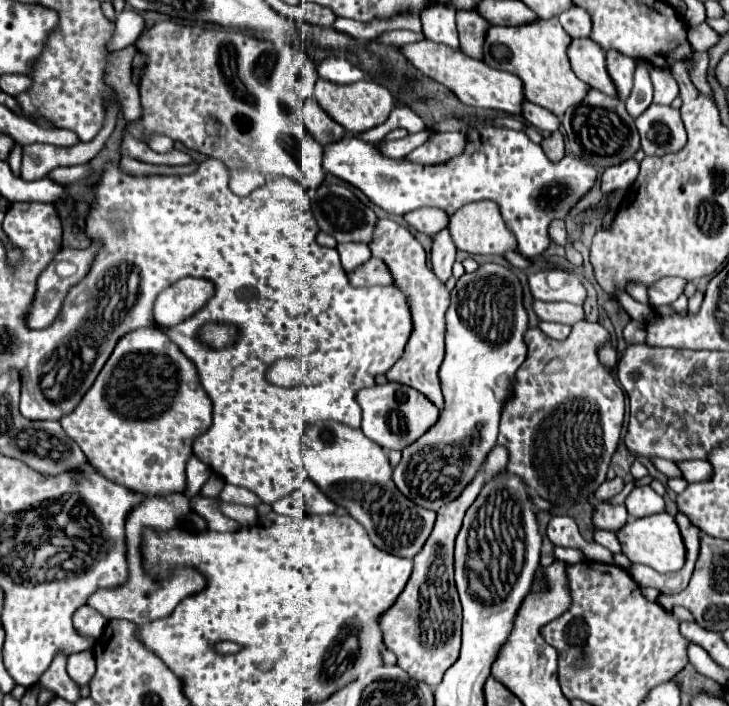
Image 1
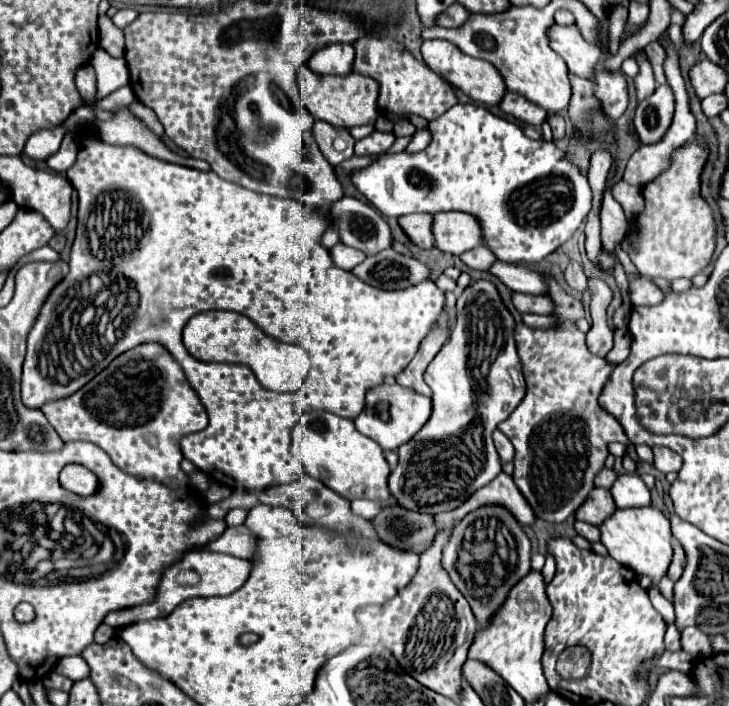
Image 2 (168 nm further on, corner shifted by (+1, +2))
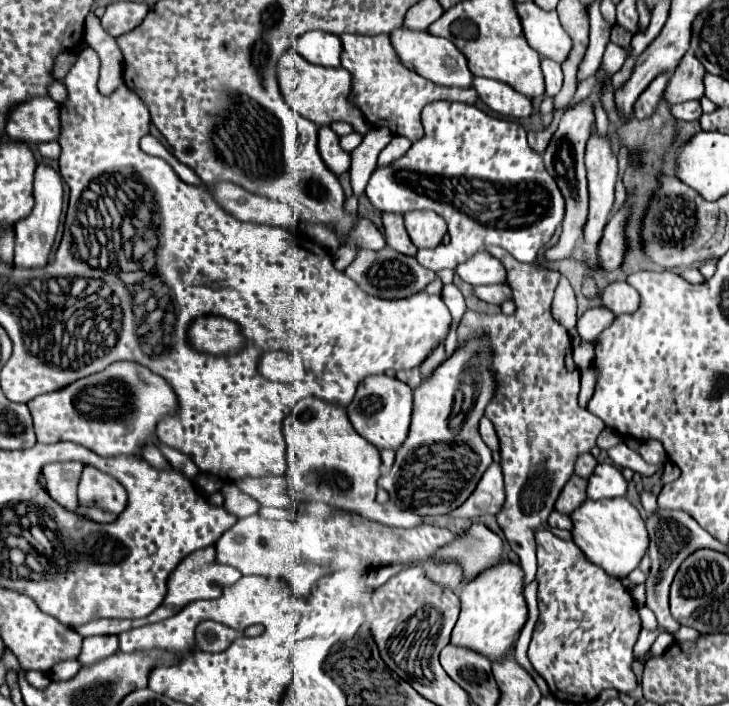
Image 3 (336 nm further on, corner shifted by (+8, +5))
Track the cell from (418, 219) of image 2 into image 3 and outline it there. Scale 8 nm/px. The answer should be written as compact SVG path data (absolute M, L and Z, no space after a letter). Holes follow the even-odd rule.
M382 212L382 224L384 224L386 244L392 250L398 250L400 254L406 254L406 256L416 256L418 248L414 248L414 244L410 242L410 236L406 234L406 230L402 226L402 216L400 214Z

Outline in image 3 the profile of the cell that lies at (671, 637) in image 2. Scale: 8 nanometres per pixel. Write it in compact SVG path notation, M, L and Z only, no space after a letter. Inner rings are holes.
M638 606L638 614L640 614L640 620L642 620L642 626L648 628L648 630L654 630L658 628L656 626L656 618L654 618L654 612L646 606Z

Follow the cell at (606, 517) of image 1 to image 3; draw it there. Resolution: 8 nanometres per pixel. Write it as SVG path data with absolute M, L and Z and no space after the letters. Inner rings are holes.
M570 476L570 480L562 488L562 492L560 492L554 508L558 512L562 512L562 514L570 514L584 500L586 500L586 480L578 478L578 476Z

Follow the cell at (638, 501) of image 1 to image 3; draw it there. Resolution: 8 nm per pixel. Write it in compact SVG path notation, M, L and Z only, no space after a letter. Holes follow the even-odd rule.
M598 464L594 468L594 474L590 474L590 478L588 478L586 496L592 500L618 498L618 496L626 496L626 488L628 488L628 484L616 466Z

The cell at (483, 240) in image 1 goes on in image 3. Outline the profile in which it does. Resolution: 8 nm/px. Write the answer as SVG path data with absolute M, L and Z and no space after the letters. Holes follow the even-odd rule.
M410 210L404 212L404 228L416 248L434 248L442 242L446 222L430 210Z

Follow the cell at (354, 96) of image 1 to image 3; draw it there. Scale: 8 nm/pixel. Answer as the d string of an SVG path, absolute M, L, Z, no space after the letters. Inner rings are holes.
M294 46L284 52L284 56L280 58L276 68L278 68L276 80L278 80L278 86L282 90L286 104L302 118L306 118L318 126L328 126L336 120L344 120L344 122L352 124L354 132L358 132L358 134L366 134L370 130L370 126L366 126L366 120L362 118L362 114L358 114L358 108L350 106L350 102L346 102L346 94L350 92L350 74L346 74L346 70L322 68L322 66L310 64L298 54L298 50L294 50Z

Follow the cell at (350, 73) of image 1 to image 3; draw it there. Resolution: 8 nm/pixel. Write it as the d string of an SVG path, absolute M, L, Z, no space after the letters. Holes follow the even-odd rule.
M306 32L296 42L294 48L312 64L320 66L340 66L342 42L338 36L328 32Z

